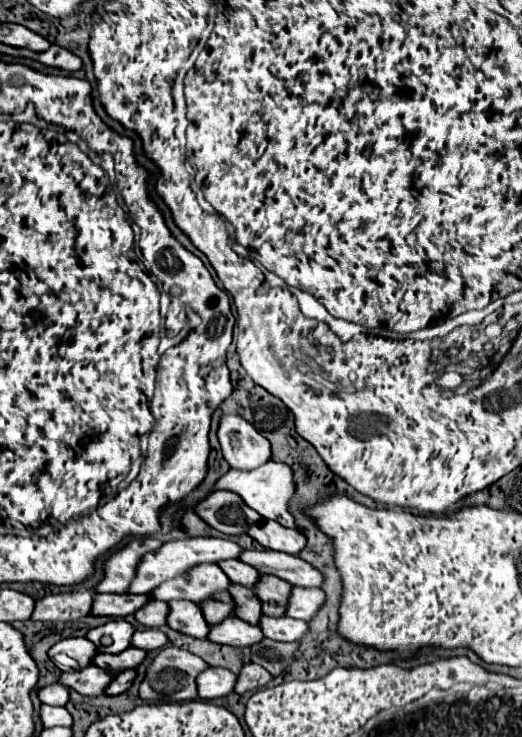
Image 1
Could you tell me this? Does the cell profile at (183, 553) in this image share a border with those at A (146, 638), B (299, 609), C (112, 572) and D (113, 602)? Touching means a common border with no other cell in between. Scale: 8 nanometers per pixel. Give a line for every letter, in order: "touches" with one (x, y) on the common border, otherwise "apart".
A: apart
B: apart
C: touches (139, 564)
D: touches (139, 593)

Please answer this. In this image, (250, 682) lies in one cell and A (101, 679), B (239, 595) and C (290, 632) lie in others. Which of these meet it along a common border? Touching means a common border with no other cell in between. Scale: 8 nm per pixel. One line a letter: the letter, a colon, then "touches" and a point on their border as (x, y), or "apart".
A: apart
B: apart
C: apart

